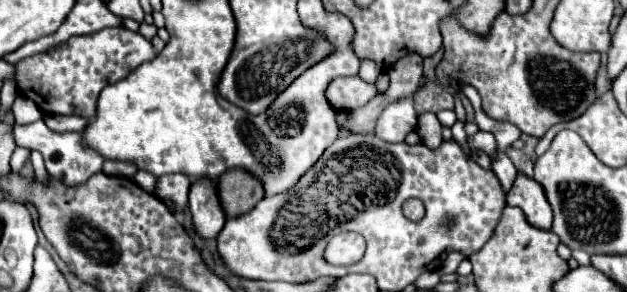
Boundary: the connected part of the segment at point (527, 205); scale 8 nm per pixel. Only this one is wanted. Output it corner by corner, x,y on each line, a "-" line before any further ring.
518,174
512,190
506,194
506,204
522,208
526,214
526,220
532,226
536,226
540,230
550,230
552,208
548,206
548,200
544,196
542,186
538,182
534,182
532,178

